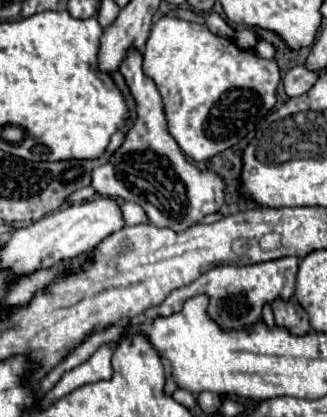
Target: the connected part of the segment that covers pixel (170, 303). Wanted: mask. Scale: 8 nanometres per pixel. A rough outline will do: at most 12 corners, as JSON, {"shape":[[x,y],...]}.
{"shape":[[298,258],[218,266],[170,292],[156,316],[206,294],[220,328],[262,320],[264,304],[292,300]]}

